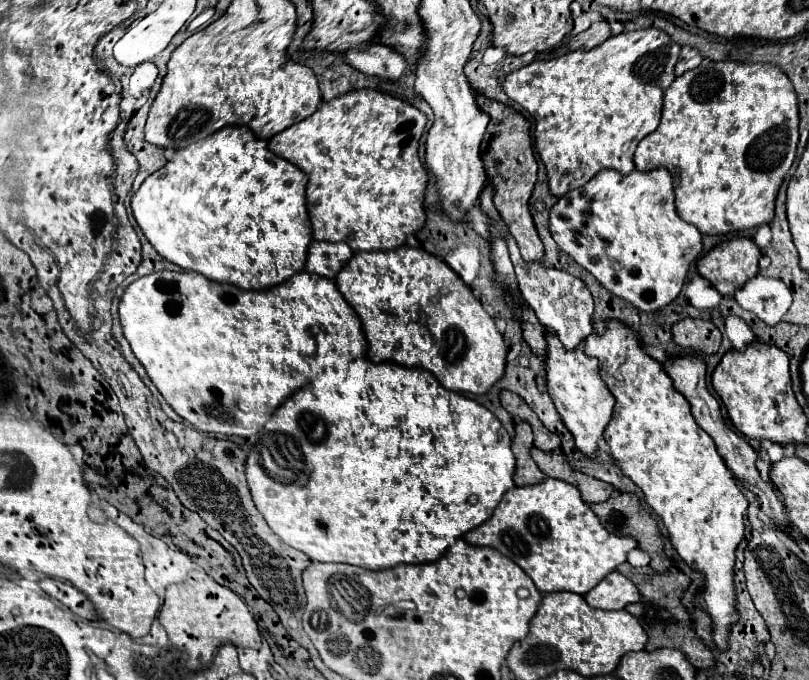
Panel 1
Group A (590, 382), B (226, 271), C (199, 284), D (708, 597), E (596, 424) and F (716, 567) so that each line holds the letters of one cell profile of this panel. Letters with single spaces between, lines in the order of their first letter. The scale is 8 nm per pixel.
A E
B
C
D F

